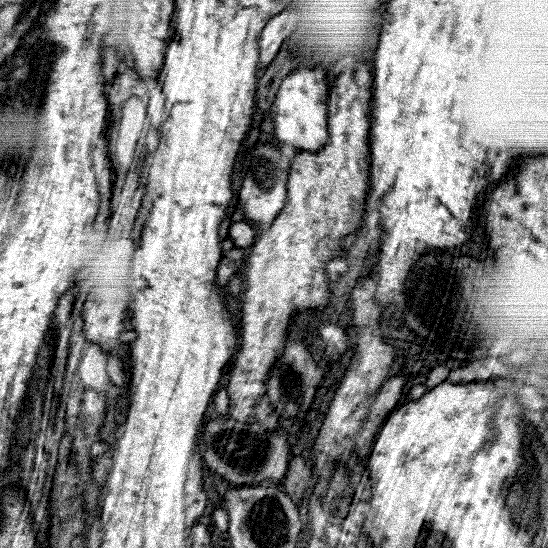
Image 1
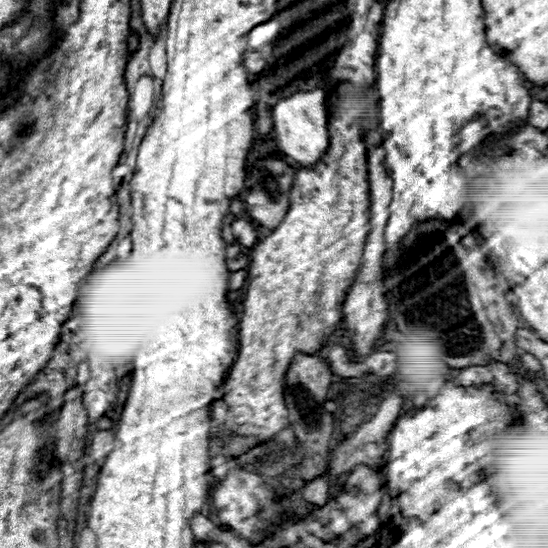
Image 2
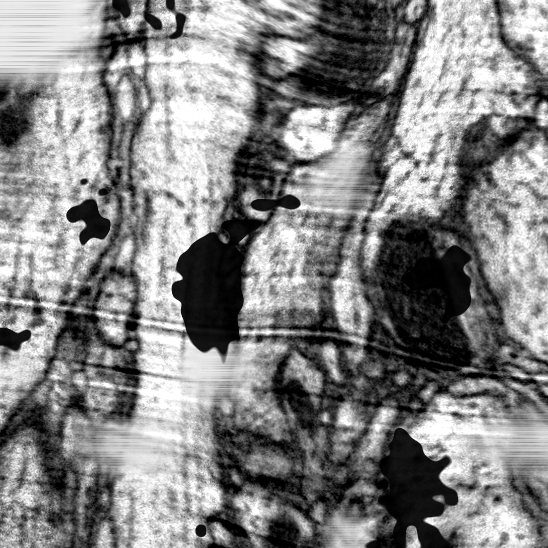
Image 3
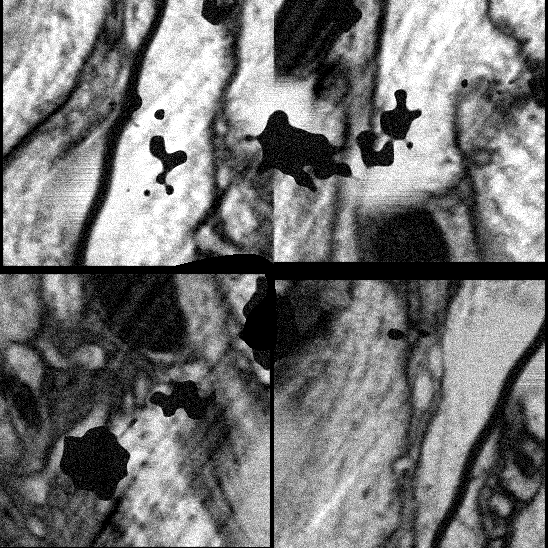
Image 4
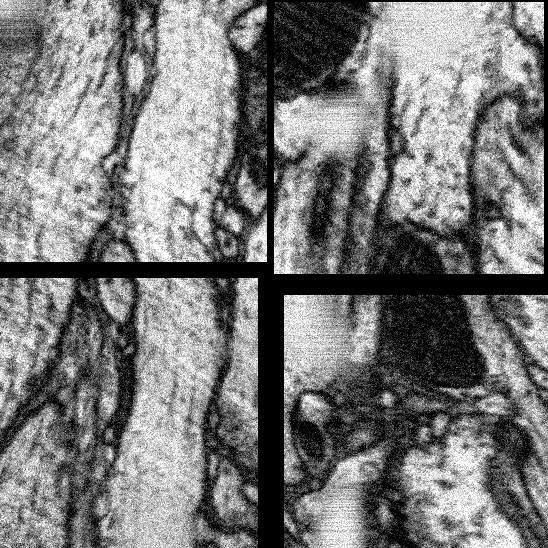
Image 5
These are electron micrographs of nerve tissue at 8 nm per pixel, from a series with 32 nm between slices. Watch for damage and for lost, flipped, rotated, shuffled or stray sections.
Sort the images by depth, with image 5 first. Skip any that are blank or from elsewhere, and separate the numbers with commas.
5, 4, 2, 3, 1

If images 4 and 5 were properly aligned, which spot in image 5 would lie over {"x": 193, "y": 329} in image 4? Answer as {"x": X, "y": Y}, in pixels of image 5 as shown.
{"x": 494, "y": 366}

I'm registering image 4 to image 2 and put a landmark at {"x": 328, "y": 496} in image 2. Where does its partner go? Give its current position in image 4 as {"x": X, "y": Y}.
{"x": 49, "y": 495}

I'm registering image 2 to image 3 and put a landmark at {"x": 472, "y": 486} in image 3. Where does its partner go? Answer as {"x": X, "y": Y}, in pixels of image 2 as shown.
{"x": 461, "y": 483}

